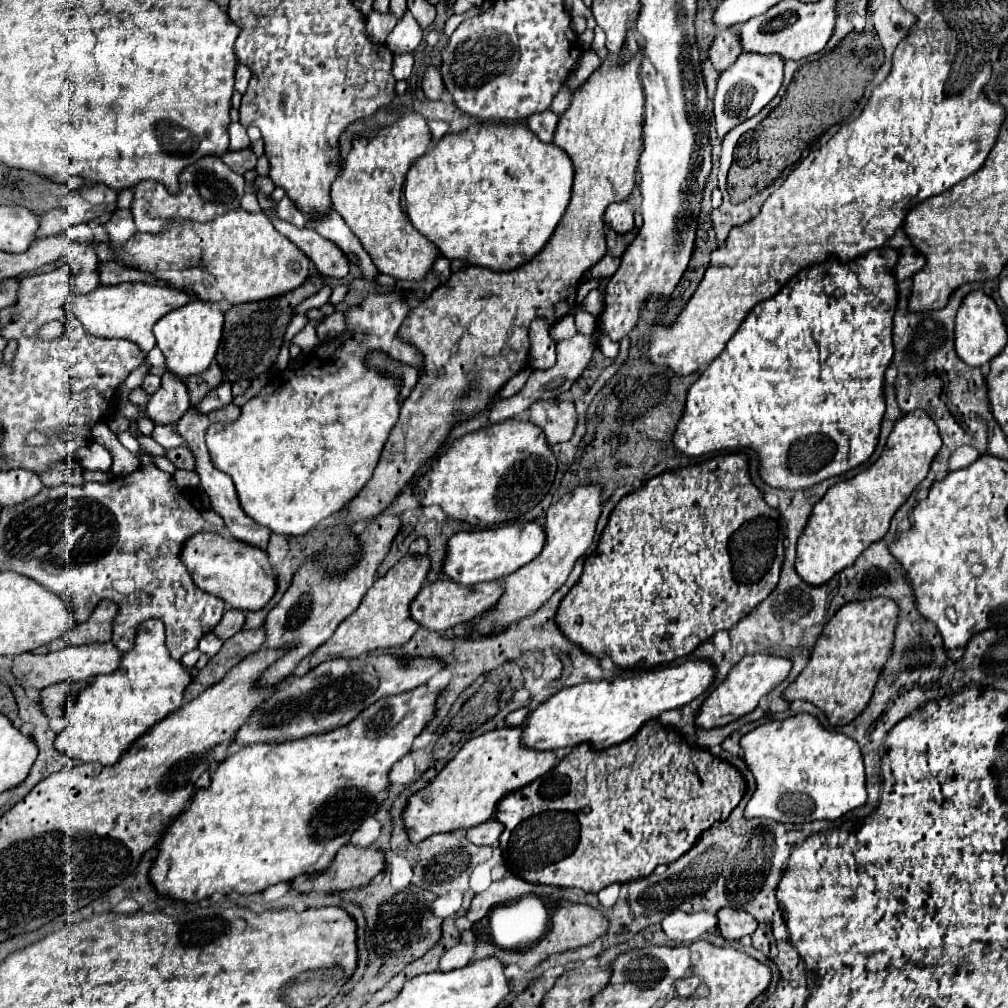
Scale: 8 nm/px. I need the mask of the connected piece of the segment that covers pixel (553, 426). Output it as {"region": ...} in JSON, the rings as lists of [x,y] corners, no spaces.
{"region":[[[537,401],[529,407],[529,419],[547,435],[547,443],[569,441],[577,429],[575,405],[569,401]]]}

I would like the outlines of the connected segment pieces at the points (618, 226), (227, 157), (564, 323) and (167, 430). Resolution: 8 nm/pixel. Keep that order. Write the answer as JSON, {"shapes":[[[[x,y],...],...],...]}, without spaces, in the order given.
{"shapes":[[[[631,201],[613,203],[605,211],[605,223],[617,233],[627,233],[633,229],[633,215],[635,215],[635,205]]],[[[251,149],[229,151],[221,159],[225,161],[225,165],[229,165],[229,169],[233,169],[235,173],[241,173],[241,175],[251,171],[255,167],[255,161],[257,161],[257,157],[251,153]]],[[[566,315],[559,319],[550,328],[549,334],[555,343],[572,338],[577,334],[574,317],[572,315]]],[[[155,427],[153,435],[151,435],[159,445],[163,445],[165,449],[173,449],[185,443],[185,439],[173,429],[173,427]]]]}

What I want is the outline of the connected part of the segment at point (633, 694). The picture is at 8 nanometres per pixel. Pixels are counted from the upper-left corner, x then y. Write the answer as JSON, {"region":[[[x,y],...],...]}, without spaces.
{"region":[[[685,661],[673,667],[661,667],[637,677],[613,677],[601,681],[587,681],[569,689],[563,689],[531,711],[523,729],[523,745],[531,749],[555,751],[561,747],[577,747],[591,743],[593,749],[607,749],[625,741],[645,725],[645,721],[657,719],[661,713],[681,709],[699,695],[703,695],[715,681],[717,669],[709,661]]]}

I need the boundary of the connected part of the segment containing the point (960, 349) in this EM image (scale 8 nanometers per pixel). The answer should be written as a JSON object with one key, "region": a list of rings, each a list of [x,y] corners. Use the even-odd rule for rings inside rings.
{"region":[[[973,291],[969,293],[955,319],[955,351],[957,355],[971,367],[983,367],[989,365],[989,361],[1001,353],[1001,349],[1007,343],[1007,329],[1005,329],[1005,319],[1001,311],[997,309],[995,301],[985,293],[985,291]]]}

